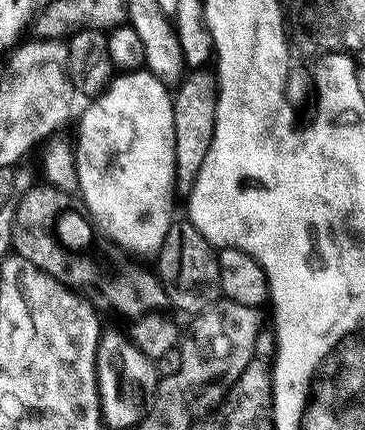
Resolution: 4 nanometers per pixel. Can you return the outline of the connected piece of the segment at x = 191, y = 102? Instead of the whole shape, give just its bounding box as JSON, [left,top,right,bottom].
[171,69,217,197]

